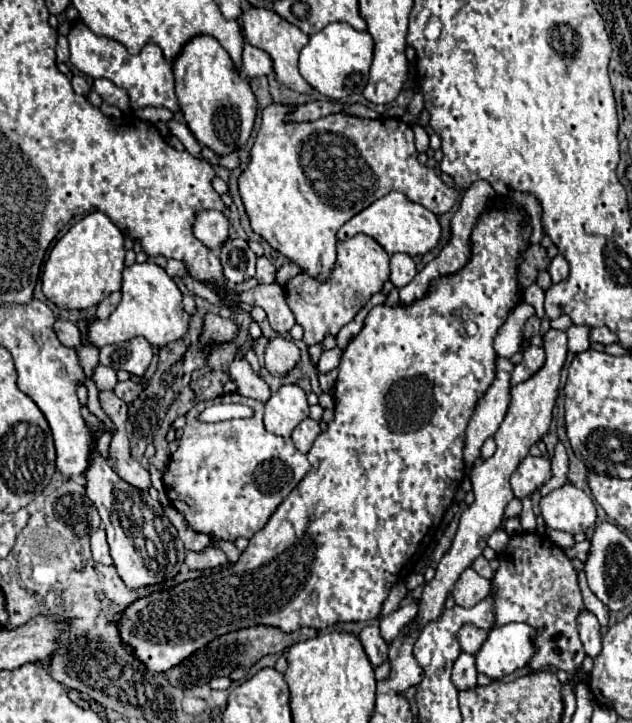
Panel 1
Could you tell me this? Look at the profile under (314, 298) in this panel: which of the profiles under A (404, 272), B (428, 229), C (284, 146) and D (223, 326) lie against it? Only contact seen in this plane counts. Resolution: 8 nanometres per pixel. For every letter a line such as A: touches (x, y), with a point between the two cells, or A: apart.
A: touches (389, 267)
B: touches (368, 237)
C: touches (331, 273)
D: apart

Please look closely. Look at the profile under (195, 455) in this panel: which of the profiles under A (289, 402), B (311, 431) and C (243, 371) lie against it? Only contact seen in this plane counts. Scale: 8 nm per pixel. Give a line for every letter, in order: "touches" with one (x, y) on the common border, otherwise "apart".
A: touches (268, 430)
B: touches (296, 446)
C: touches (250, 397)

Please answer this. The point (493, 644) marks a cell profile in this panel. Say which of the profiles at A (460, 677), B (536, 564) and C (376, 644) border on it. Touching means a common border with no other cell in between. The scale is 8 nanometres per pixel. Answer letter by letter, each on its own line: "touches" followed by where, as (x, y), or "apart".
A: touches (475, 664)
B: touches (532, 635)
C: apart

